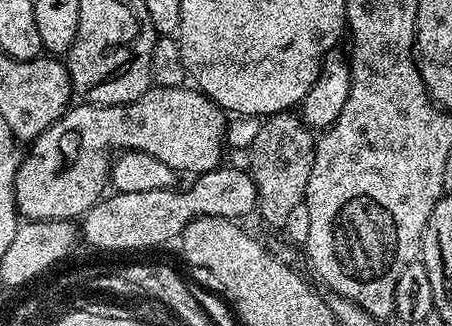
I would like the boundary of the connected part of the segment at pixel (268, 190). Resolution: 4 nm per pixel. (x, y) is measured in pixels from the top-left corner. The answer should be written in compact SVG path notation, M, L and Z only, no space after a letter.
M287 111L274 113L261 122L258 134L250 141L250 165L248 172L250 178L256 183L258 203L257 216L262 216L270 225L285 226L288 219L288 211L292 207L303 204L306 200L306 188L308 187L308 175L312 175L312 163L314 162L314 146L316 144L315 130L305 125L297 112Z

